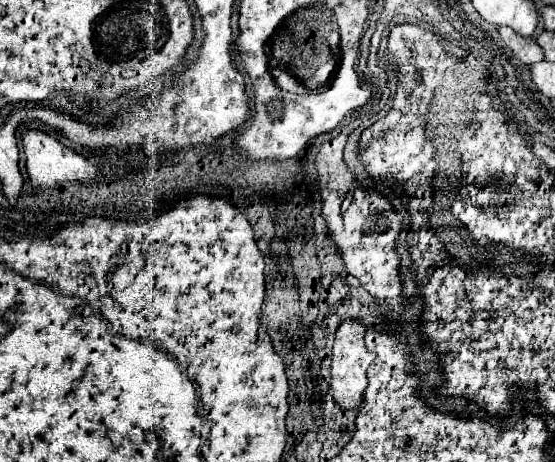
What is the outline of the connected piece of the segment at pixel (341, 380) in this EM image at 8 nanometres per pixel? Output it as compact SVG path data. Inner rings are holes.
M346 319L340 323L336 331L336 341L334 341L334 355L332 355L332 397L342 409L354 409L362 405L362 395L368 385L366 379L366 369L374 361L374 353L366 349L364 345L364 323L360 319Z

